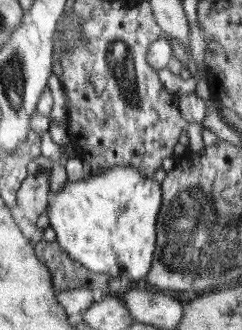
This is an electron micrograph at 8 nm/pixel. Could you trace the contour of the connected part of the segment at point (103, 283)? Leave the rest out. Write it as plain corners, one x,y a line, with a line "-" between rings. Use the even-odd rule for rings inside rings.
40,240
36,244
36,255
50,269
52,283
56,289
60,289
60,292
88,288
92,291
95,302
100,302
111,294
108,273
90,271
80,261
72,259
56,240
52,242

